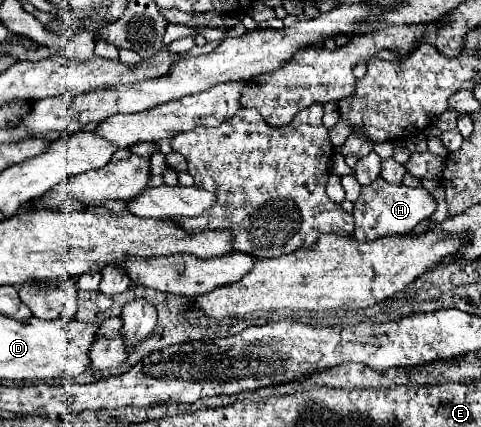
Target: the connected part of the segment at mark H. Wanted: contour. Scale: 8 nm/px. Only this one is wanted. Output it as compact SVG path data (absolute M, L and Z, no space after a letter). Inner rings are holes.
M376 179L372 185L360 189L360 197L354 201L354 237L358 241L374 241L378 237L388 235L402 235L412 231L420 221L428 219L436 209L434 199L422 187L404 187L404 185L390 185L384 179Z

